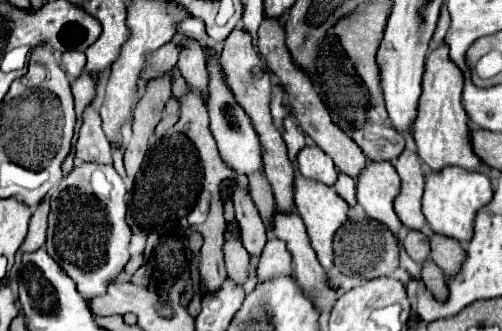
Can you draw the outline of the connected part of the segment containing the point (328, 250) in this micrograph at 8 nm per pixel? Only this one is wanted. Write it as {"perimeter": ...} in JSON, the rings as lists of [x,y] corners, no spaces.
{"perimeter":[[[299,173],[295,175],[295,207],[297,207],[297,213],[301,215],[301,219],[305,221],[307,235],[311,239],[311,247],[315,249],[321,265],[327,271],[331,271],[333,259],[335,259],[333,237],[335,237],[335,231],[339,231],[339,227],[349,221],[351,207],[347,203],[343,203],[343,199],[339,199],[339,195],[333,191],[333,187],[327,187],[317,181],[309,181],[309,179],[301,177]]]}

